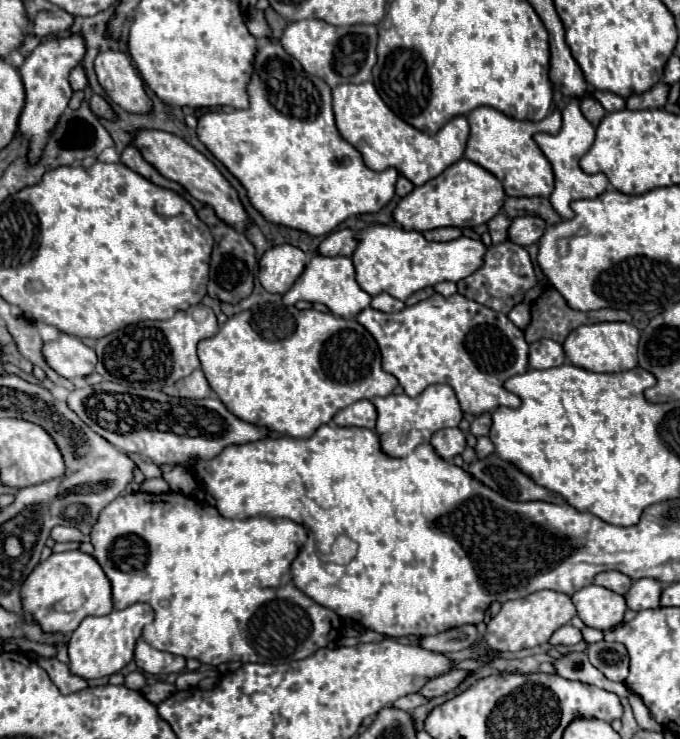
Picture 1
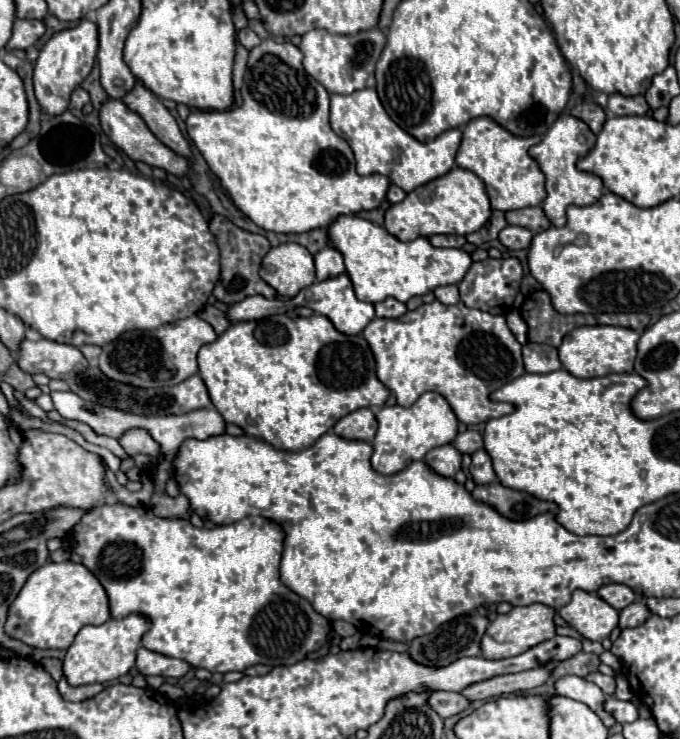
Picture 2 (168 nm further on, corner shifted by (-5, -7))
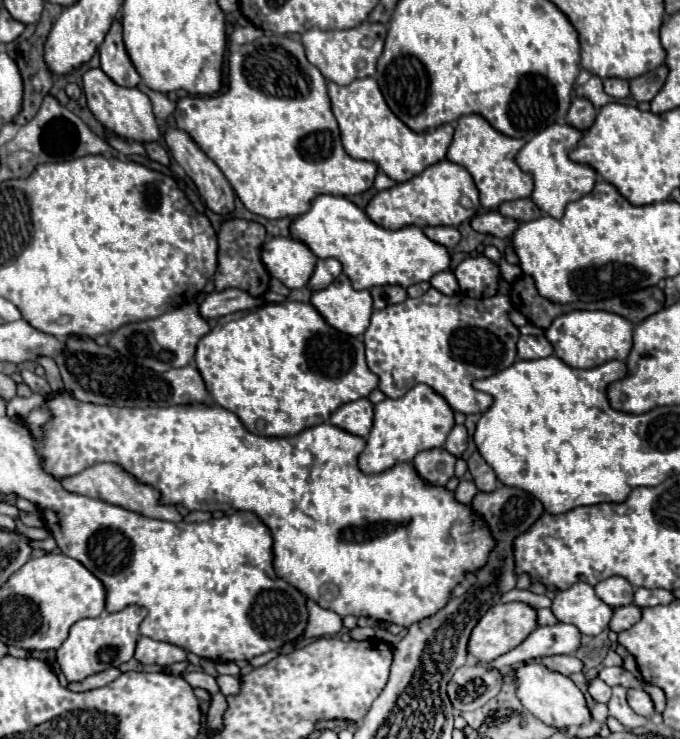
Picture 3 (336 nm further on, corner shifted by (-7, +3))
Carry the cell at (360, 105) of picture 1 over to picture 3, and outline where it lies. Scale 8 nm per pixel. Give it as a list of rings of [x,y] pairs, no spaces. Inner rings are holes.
[[[360,78],[348,86],[328,82],[328,96],[332,100],[332,112],[340,126],[344,150],[352,158],[374,162],[394,182],[406,182],[412,176],[420,174],[426,166],[432,166],[446,158],[454,128],[450,124],[444,124],[424,134],[412,132],[402,120],[392,114],[374,78]]]

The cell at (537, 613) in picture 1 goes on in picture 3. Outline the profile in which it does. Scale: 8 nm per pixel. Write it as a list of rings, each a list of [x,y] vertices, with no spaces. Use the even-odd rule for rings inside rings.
[[[510,602],[510,604],[494,604],[476,624],[472,630],[472,636],[468,638],[468,654],[478,662],[478,664],[488,664],[496,660],[498,656],[510,652],[516,648],[534,628],[538,626],[536,622],[536,610],[530,608],[528,604],[522,602]]]

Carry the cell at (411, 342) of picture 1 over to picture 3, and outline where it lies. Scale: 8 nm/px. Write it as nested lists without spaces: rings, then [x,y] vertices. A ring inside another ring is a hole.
[[[430,288],[428,292],[424,292],[420,298],[406,298],[404,302],[400,304],[392,304],[384,310],[374,310],[372,314],[372,322],[368,326],[368,330],[364,332],[364,348],[366,348],[366,360],[368,360],[368,368],[378,376],[378,388],[386,394],[386,398],[400,398],[408,388],[412,388],[414,384],[426,384],[430,386],[434,392],[438,392],[446,402],[448,406],[454,410],[454,412],[462,412],[462,414],[482,414],[490,408],[492,404],[492,398],[480,390],[474,390],[472,388],[472,382],[478,380],[478,378],[486,378],[486,376],[492,376],[508,366],[512,366],[516,362],[516,342],[518,342],[518,328],[510,322],[510,310],[512,310],[512,304],[510,304],[510,298],[508,296],[502,296],[502,294],[496,294],[492,298],[470,298],[470,296],[444,296],[442,292],[438,292],[436,288]]]

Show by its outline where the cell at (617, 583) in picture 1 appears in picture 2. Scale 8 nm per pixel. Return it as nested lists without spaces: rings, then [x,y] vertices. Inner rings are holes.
[[[606,584],[598,590],[598,596],[602,600],[606,600],[616,610],[622,610],[622,608],[626,608],[628,604],[632,604],[636,600],[636,594],[624,584]]]

